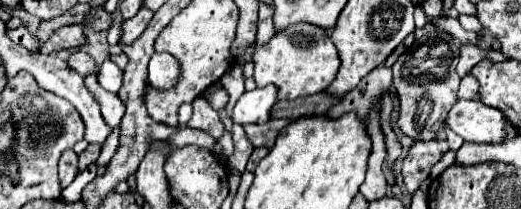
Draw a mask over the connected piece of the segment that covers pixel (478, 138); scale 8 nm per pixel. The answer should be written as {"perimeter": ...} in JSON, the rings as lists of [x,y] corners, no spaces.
{"perimeter":[[[457,99],[447,115],[447,125],[469,143],[501,143],[505,117],[481,101]]]}

